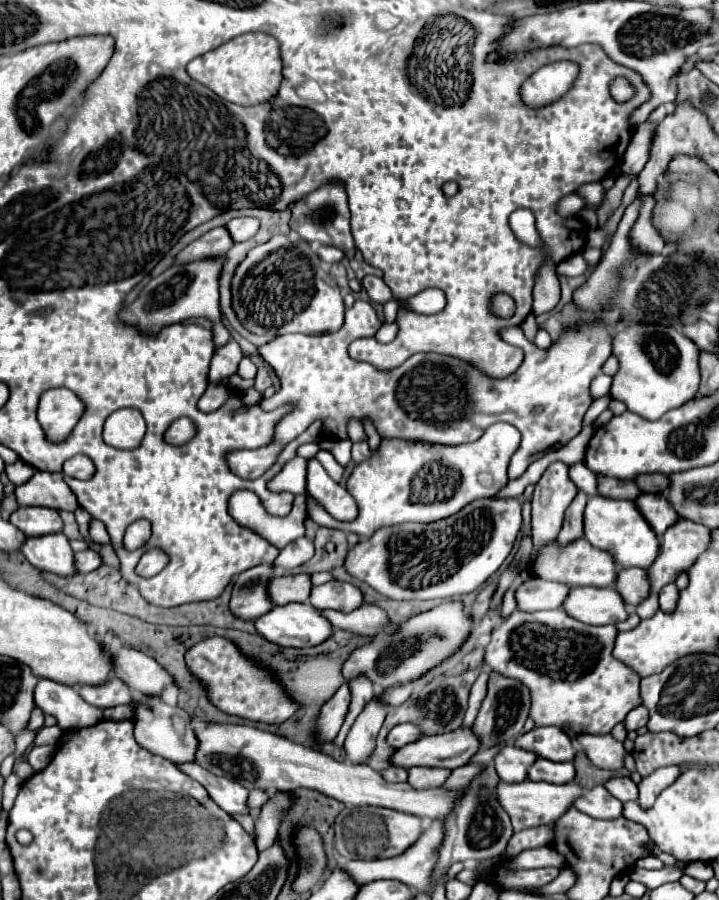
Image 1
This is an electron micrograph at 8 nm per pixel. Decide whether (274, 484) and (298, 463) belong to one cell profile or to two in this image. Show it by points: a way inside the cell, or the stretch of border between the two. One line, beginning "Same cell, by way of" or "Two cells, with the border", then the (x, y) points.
Same cell, by way of (289, 476)

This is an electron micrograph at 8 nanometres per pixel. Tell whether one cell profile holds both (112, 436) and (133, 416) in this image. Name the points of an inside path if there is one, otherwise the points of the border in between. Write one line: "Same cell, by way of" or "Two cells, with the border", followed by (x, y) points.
Same cell, by way of (116, 429)

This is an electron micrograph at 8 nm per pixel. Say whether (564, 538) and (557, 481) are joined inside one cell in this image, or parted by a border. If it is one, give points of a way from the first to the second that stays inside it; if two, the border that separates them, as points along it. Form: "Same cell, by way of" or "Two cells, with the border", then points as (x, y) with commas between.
Two cells, with the border (555, 542), (562, 530), (565, 512), (576, 498), (579, 490)

